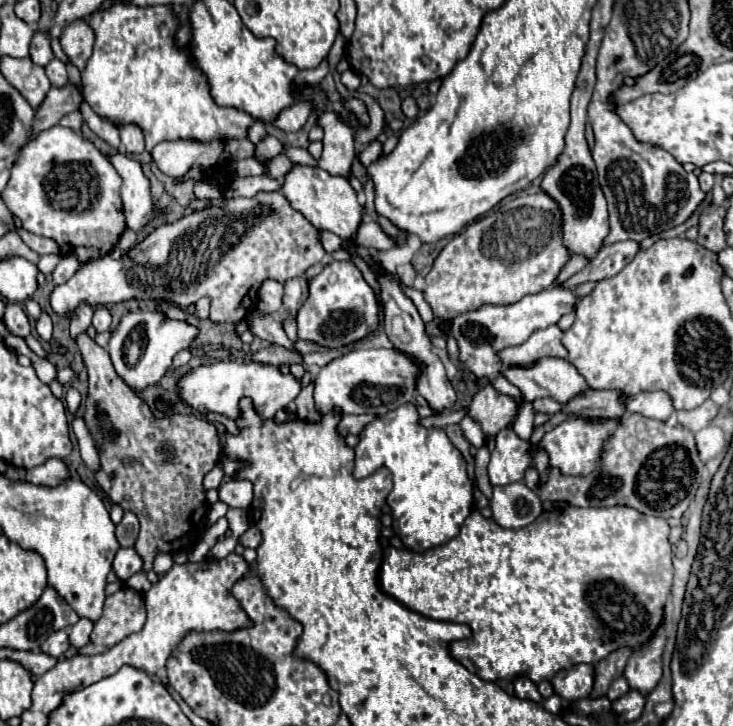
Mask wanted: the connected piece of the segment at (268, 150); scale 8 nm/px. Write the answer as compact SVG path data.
M267 136L261 144L257 144L257 156L259 158L273 158L277 154L283 154L283 144L273 136Z

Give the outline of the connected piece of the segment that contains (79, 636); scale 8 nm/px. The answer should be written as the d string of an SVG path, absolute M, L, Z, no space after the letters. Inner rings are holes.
M81 618L77 624L73 624L71 630L67 630L67 632L69 632L69 642L71 642L71 646L83 648L85 644L89 644L89 634L91 634L91 630L93 630L93 622L87 620L87 618Z

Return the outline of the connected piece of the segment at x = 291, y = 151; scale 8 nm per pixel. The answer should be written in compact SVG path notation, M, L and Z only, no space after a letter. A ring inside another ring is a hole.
M285 146L285 156L291 160L291 162L299 162L299 164L309 164L309 166L315 166L317 160L305 150L305 148L293 148L293 146Z

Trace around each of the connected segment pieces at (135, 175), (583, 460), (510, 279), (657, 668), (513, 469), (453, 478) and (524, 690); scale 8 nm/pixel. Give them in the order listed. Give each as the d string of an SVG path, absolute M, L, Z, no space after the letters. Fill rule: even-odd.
M115 154L109 160L123 180L119 194L121 194L123 210L127 216L127 226L139 232L157 214L149 194L149 180L145 178L141 164L135 162L133 158L125 154Z
M575 418L575 420L565 420L561 422L555 430L547 432L541 440L541 446L547 450L549 454L549 464L557 466L563 474L567 476L575 476L575 474L589 474L595 470L595 466L599 464L601 458L601 446L603 440L607 440L613 430L617 426L617 420L607 420L605 424L589 424L583 418Z
M541 190L507 200L499 206L497 212L469 224L441 250L441 254L433 262L431 272L425 276L427 286L423 296L433 308L433 314L437 318L451 320L463 312L481 308L483 304L515 304L527 294L537 294L545 288L551 288L563 264L571 258L569 250L561 242L561 224L563 218L559 206Z
M661 626L647 644L643 644L639 650L631 654L623 674L631 690L637 690L643 696L647 696L657 686L657 682L661 680L663 646L665 646L665 634Z
M505 428L495 436L495 450L489 462L489 480L493 486L507 486L521 482L525 470L533 464L529 442L517 438L511 428Z
M403 404L397 410L387 412L385 416L367 424L359 438L361 440L355 446L355 476L365 478L381 466L389 468L389 472L393 474L393 490L387 496L387 504L393 510L393 530L405 542L405 546L415 552L425 552L455 538L459 534L461 524L473 510L473 494L471 482L467 478L467 464L461 452L451 444L447 434L441 428L419 426L419 414L415 404Z
M517 678L515 680L515 696L521 700L529 700L529 702L541 702L541 694L535 686L535 682L531 682L529 678Z

